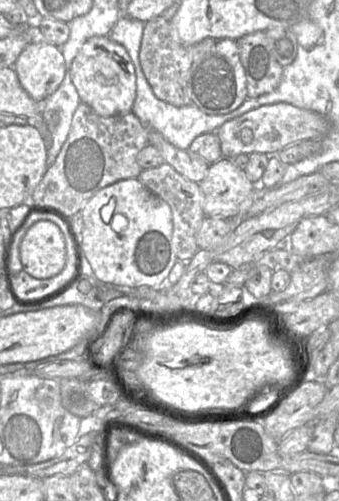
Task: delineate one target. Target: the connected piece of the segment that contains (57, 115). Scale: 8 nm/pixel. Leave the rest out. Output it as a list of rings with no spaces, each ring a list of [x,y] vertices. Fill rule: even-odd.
[[[66,70],[60,87],[40,104],[40,113],[52,135],[52,144],[47,150],[47,166],[51,166],[66,142],[73,115],[81,100]]]

